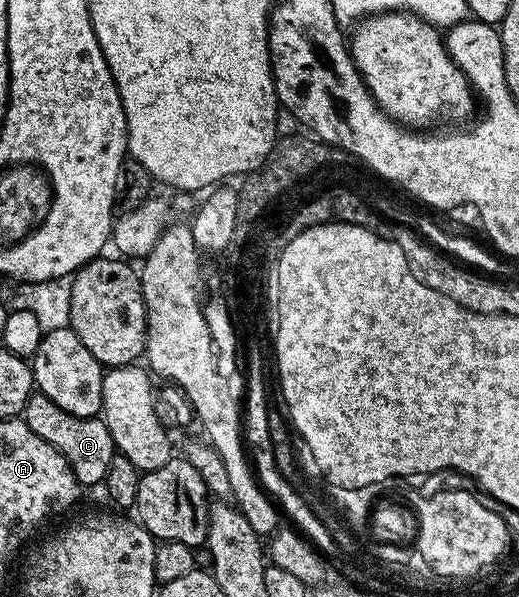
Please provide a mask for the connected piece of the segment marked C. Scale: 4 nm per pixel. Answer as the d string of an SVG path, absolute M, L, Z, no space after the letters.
M35 392L30 395L20 418L28 424L28 428L32 428L32 432L36 432L36 436L40 436L40 440L48 440L48 444L52 444L52 448L56 448L56 452L64 456L76 476L79 487L94 486L97 482L98 485L105 483L108 464L112 464L112 456L116 451L112 432L108 432L101 417L72 416L72 412L64 412L60 404L52 404L48 396Z

